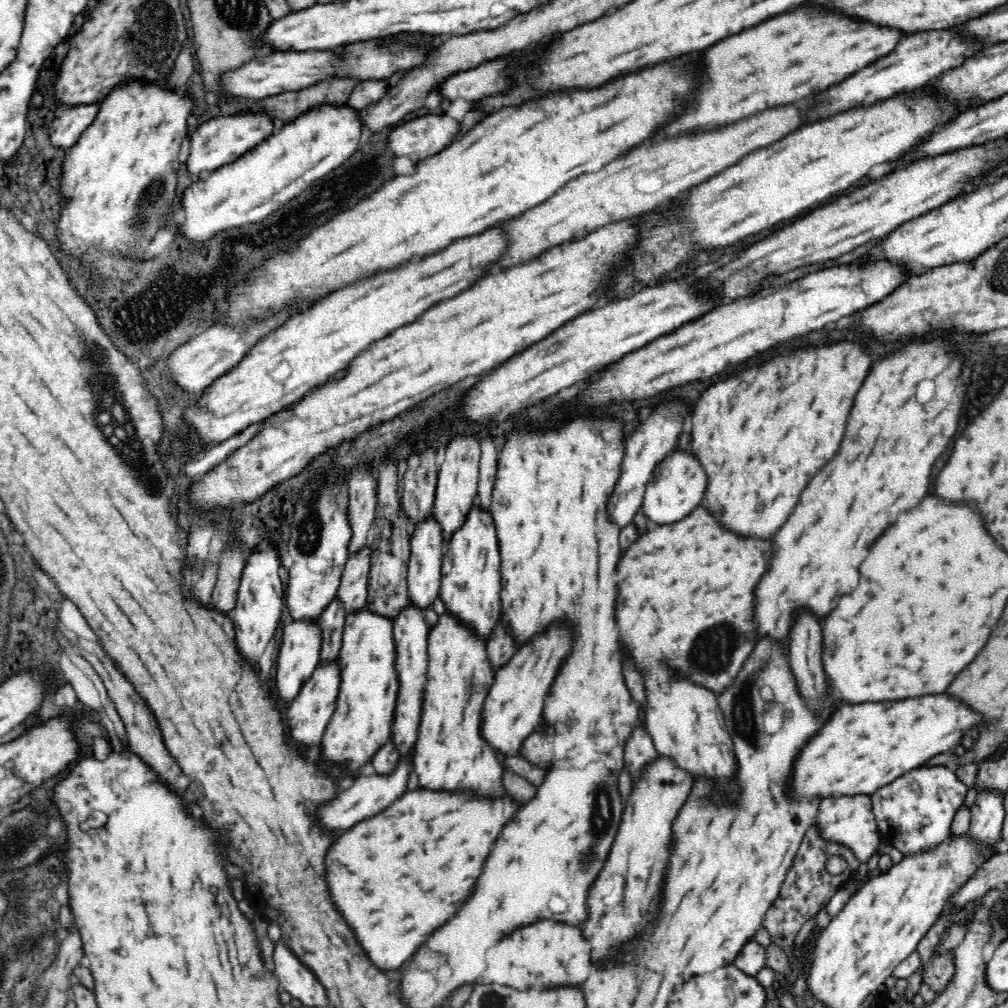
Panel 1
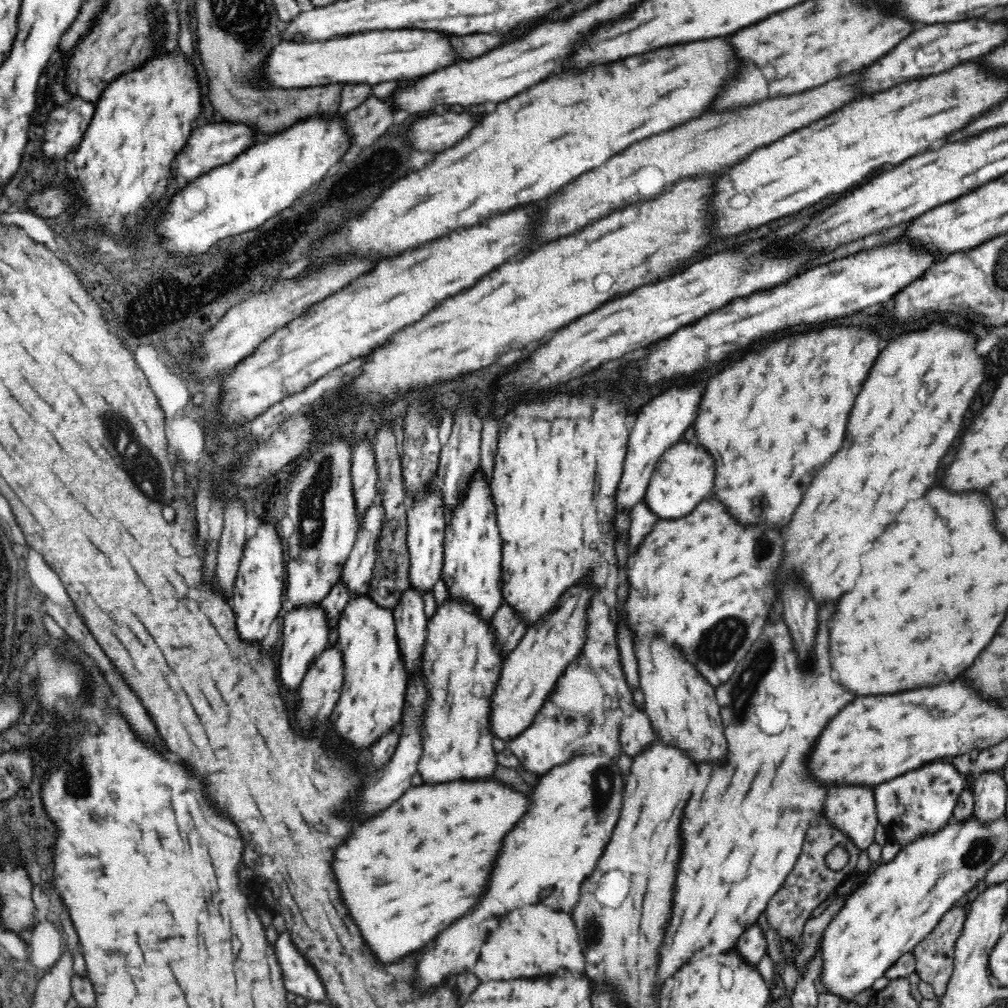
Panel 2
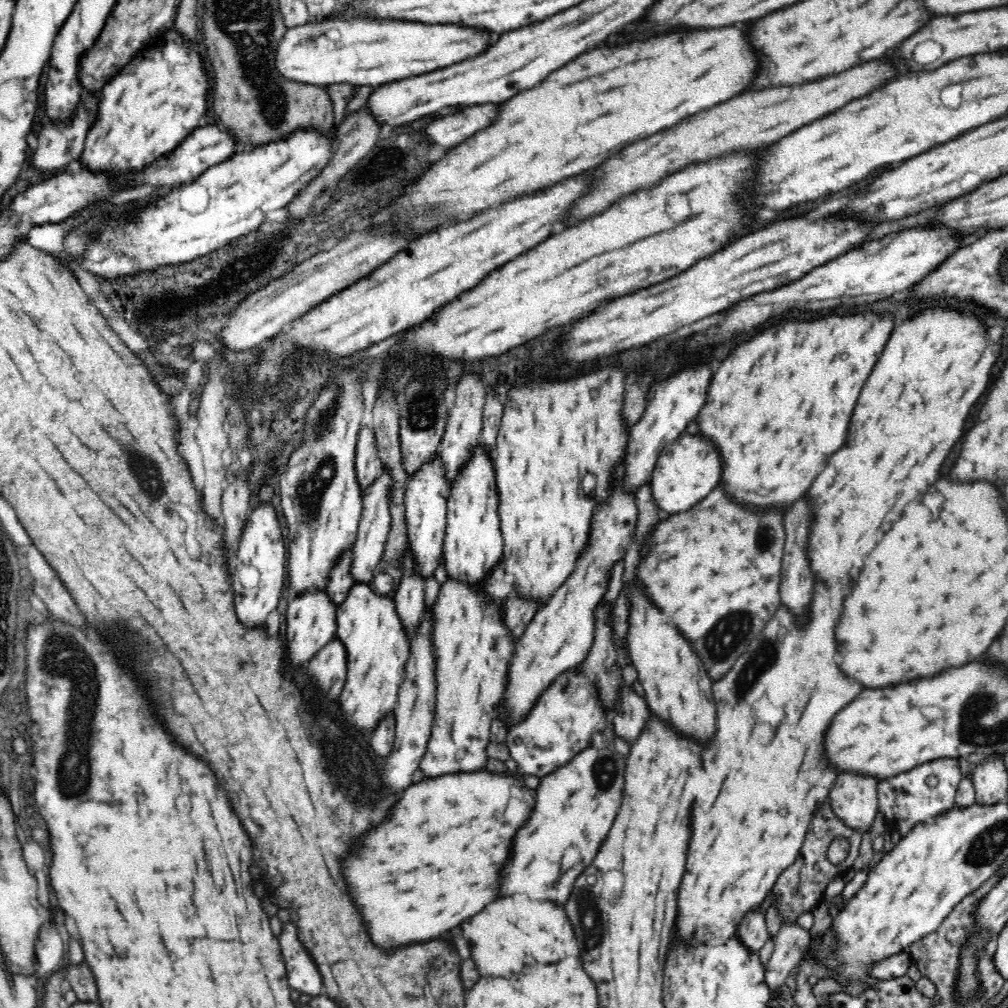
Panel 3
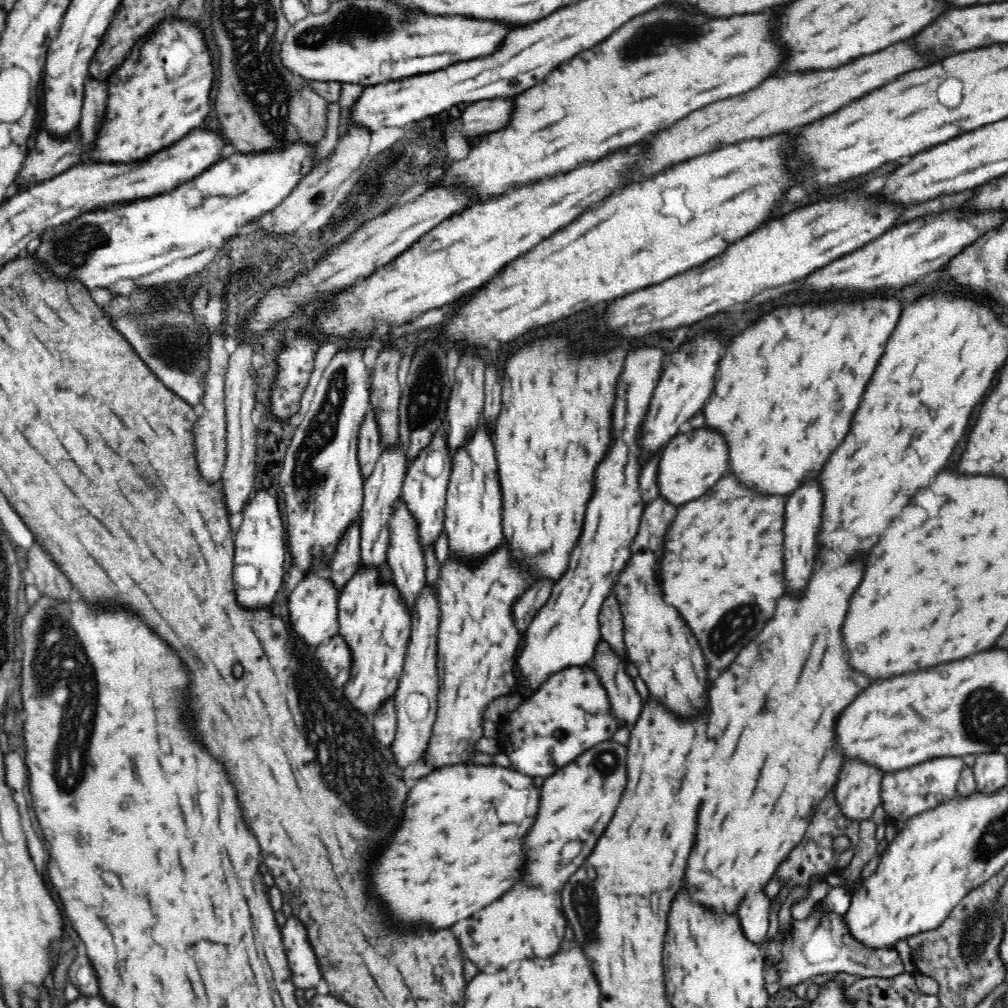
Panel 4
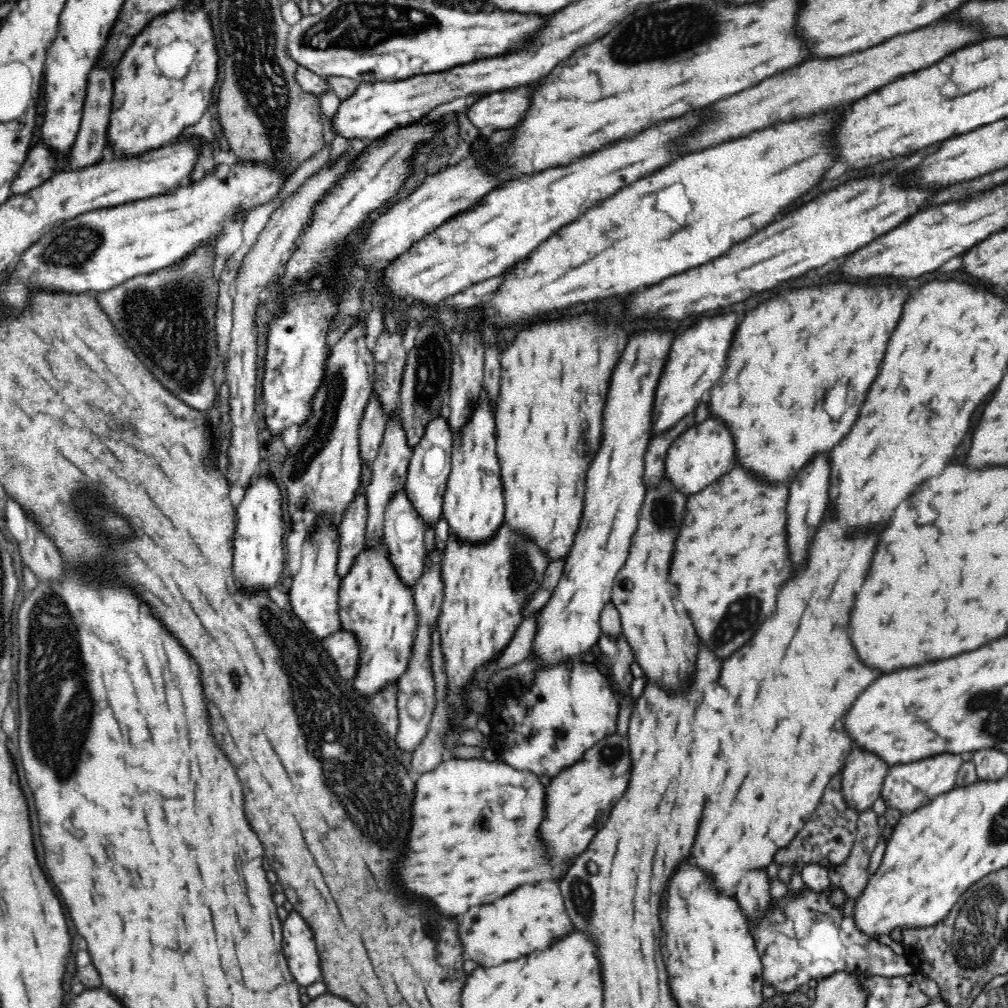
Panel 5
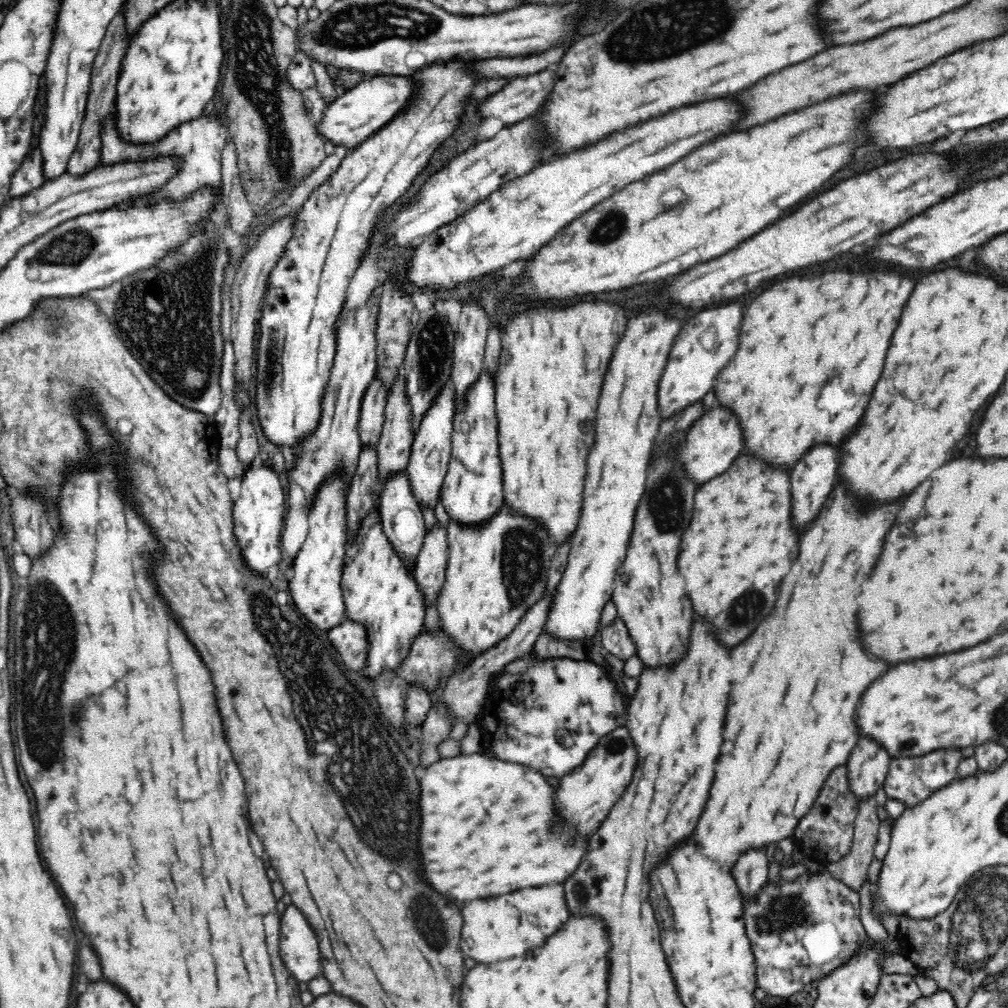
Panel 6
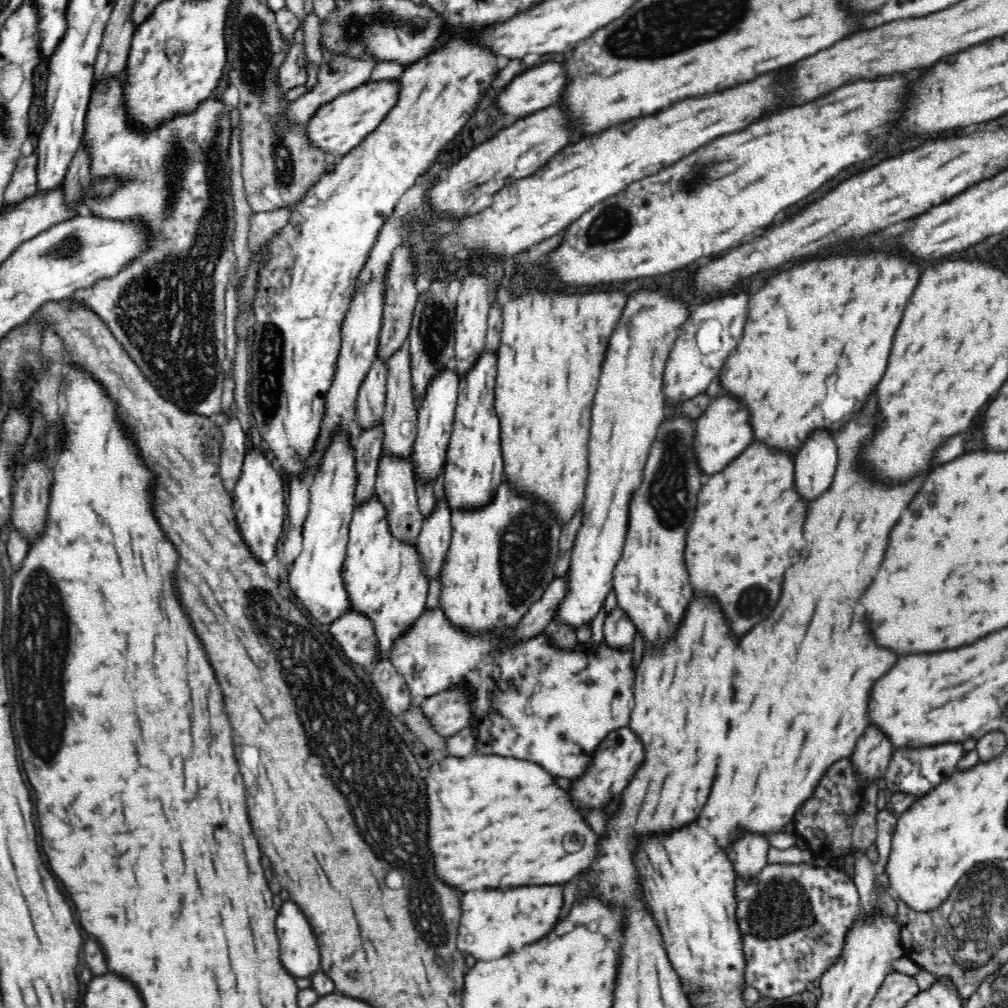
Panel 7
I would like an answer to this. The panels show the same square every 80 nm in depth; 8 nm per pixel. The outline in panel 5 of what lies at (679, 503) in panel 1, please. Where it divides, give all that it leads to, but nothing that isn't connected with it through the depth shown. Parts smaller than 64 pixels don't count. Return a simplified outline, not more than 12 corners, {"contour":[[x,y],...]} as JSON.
{"contour":[[714,417],[670,446],[662,479],[690,496],[734,466],[730,429]]}

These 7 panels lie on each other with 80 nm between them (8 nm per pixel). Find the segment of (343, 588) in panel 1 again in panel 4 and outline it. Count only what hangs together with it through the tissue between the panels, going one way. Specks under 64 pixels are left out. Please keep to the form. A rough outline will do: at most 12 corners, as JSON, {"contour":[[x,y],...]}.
{"contour":[[396,447],[363,484],[358,569],[387,558],[389,522],[407,473]]}

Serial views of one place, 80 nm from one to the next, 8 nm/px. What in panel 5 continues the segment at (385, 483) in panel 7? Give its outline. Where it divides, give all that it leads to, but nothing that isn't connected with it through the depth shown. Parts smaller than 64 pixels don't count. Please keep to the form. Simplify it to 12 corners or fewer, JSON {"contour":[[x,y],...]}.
{"contour":[[404,488],[386,505],[384,545],[401,582],[424,576],[424,521]]}

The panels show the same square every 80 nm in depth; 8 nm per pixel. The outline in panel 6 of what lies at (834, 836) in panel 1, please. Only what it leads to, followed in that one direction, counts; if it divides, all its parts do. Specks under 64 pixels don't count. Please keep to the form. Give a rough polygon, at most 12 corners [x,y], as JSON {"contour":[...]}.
{"contour":[[872,739],[857,741],[845,764],[858,802],[883,788],[890,761]]}

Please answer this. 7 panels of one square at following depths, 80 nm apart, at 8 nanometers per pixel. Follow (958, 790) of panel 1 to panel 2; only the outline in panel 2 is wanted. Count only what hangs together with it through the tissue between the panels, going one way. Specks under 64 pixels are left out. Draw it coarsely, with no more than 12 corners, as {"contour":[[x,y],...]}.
{"contour":[[933,761],[876,785],[876,814],[906,848],[943,829],[966,788]]}

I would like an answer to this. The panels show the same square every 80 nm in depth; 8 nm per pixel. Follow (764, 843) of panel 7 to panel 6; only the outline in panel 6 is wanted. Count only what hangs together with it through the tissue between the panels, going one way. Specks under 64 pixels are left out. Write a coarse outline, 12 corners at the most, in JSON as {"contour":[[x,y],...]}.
{"contour":[[762,849],[748,851],[733,876],[743,901],[751,901],[768,882]]}

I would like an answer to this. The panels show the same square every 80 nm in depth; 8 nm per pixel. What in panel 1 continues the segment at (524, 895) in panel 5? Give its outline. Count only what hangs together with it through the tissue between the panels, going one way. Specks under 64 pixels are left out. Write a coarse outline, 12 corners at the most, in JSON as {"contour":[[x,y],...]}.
{"contour":[[540,920],[488,950],[480,984],[582,986],[582,929]]}

